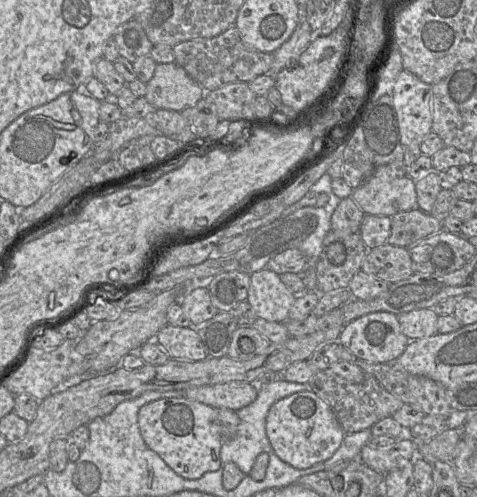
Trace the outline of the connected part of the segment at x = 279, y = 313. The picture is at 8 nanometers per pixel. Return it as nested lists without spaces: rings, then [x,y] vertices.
[[[264,268],[250,275],[247,301],[257,317],[283,323],[295,298],[277,273]]]

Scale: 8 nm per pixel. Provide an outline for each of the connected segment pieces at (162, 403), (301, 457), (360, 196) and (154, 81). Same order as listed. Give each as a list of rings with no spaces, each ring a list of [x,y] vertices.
[[[186,397],[161,398],[142,406],[138,413],[141,435],[179,476],[193,480],[220,469],[223,437],[216,421],[216,409]]]
[[[312,390],[296,392],[275,402],[267,414],[266,434],[276,455],[298,470],[331,458],[346,435],[329,404]]]
[[[378,166],[373,174],[350,196],[365,214],[392,217],[399,212],[409,211],[417,207],[416,181],[409,176],[392,176],[389,166]]]
[[[157,63],[152,78],[146,83],[146,100],[155,108],[175,110],[194,106],[206,95],[206,91],[177,63]]]

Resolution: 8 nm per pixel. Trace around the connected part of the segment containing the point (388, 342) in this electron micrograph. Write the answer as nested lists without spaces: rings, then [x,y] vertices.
[[[379,311],[363,315],[345,325],[338,341],[359,359],[369,363],[386,363],[401,356],[410,339],[402,332],[398,316]]]

